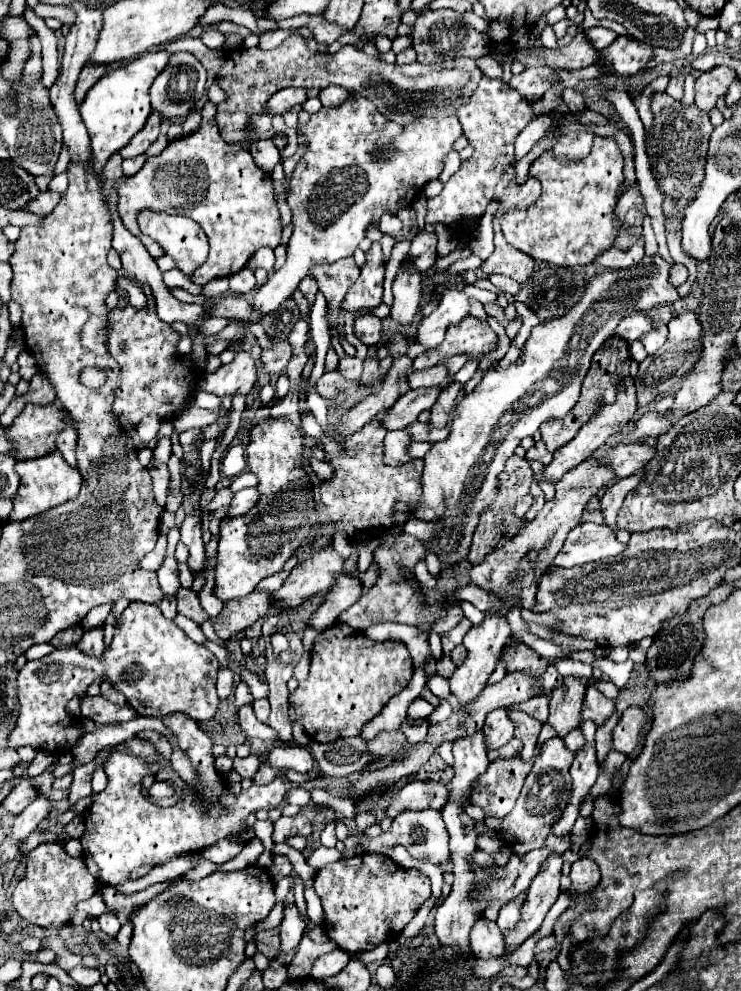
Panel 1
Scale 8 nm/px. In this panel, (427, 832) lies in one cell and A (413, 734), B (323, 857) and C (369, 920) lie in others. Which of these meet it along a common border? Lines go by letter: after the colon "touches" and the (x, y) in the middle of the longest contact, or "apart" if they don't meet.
A: apart
B: apart
C: touches (376, 853)

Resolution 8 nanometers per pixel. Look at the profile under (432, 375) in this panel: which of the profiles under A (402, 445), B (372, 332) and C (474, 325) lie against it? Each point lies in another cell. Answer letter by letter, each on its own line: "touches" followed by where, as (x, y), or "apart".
A: apart
B: apart
C: touches (427, 367)

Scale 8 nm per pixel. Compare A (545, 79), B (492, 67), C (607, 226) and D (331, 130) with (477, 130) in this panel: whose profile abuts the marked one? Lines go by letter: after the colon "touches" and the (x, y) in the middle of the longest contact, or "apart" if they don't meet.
A: touches (515, 90)
B: touches (491, 77)
C: touches (521, 207)
D: touches (460, 124)

